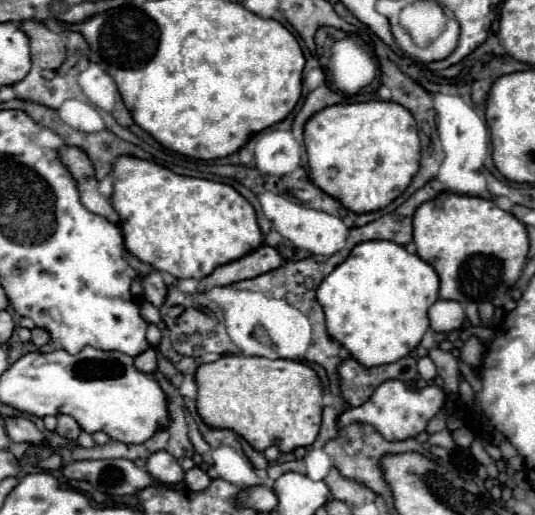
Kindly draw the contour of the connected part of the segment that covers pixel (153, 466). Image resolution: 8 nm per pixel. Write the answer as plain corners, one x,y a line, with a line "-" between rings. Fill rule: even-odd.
160,450
148,458
146,470
150,472
152,478
156,478
164,484
176,484
176,482
184,480
184,470
180,468
178,460
172,458
172,454
168,454
164,450

